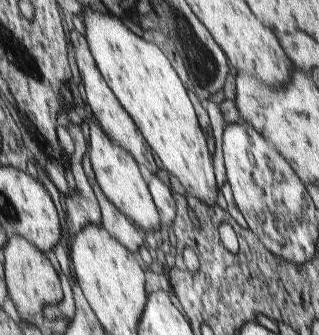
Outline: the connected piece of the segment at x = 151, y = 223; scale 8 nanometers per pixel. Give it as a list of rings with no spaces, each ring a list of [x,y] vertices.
[[[81,111],[81,118],[89,118],[89,143],[88,153],[89,160],[91,161],[95,178],[98,180],[99,188],[101,192],[105,194],[105,198],[131,222],[138,224],[139,228],[147,232],[148,230],[157,230],[159,226],[162,226],[162,222],[159,222],[159,214],[157,214],[157,208],[151,200],[151,193],[147,188],[147,182],[143,180],[139,168],[137,168],[137,162],[129,152],[123,150],[121,146],[115,144],[108,136],[93,122],[92,115],[90,113]]]

